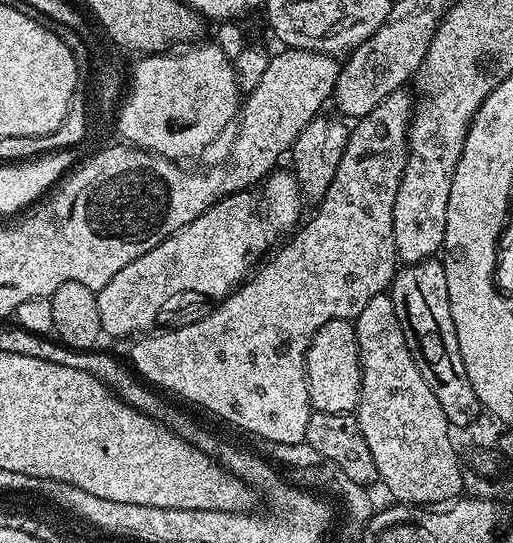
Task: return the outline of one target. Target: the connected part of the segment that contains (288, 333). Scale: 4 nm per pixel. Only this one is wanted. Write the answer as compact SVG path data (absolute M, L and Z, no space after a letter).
M400 89L384 96L372 112L353 123L340 168L336 168L336 176L328 192L315 209L319 210L315 212L314 219L310 223L307 221L306 230L305 226L299 229L269 259L270 263L267 261L233 294L221 299L211 314L179 330L166 330L163 334L147 333L133 343L135 346L130 350L128 362L139 378L175 399L183 398L178 399L183 403L191 402L186 403L191 407L203 406L208 413L231 422L236 429L254 434L255 439L263 438L280 444L306 441L312 413L306 353L316 332L320 332L328 320L357 318L372 296L389 291L400 266L392 232L392 208L404 176L406 141L410 135L410 116L414 113L415 99L411 95L409 98L406 93L405 89Z

